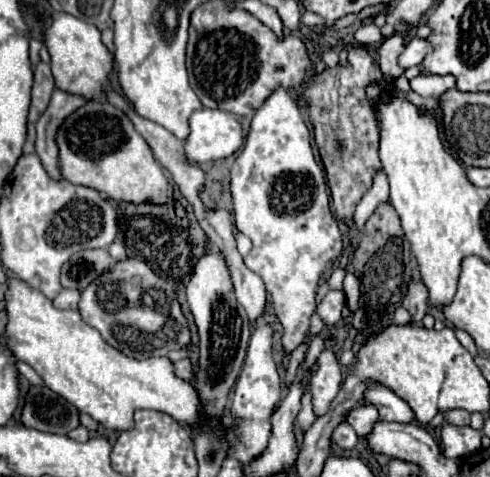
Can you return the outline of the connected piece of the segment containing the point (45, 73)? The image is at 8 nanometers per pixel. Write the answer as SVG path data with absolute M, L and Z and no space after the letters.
M39 62L33 70L33 74L35 74L35 80L33 80L33 100L31 100L31 110L29 110L29 122L37 122L37 118L47 108L51 92L55 88L49 64Z

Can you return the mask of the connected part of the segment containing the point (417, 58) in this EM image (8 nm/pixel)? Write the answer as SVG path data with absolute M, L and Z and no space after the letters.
M413 38L405 44L403 52L399 54L399 66L403 66L403 68L417 66L425 58L425 54L429 54L429 52L431 52L431 44L427 40Z

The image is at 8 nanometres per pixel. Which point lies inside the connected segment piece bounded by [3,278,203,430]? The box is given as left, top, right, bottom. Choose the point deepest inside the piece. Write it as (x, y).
(71, 357)

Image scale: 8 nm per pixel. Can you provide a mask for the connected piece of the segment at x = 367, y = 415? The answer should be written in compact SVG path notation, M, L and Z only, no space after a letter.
M361 404L361 406L357 406L355 410L351 410L351 414L349 414L349 418L345 418L353 428L355 428L355 432L361 436L361 438L367 438L369 434L371 434L371 430L373 430L373 426L375 426L375 422L379 422L381 418L379 418L379 412L375 410L375 406L371 406L371 404Z

